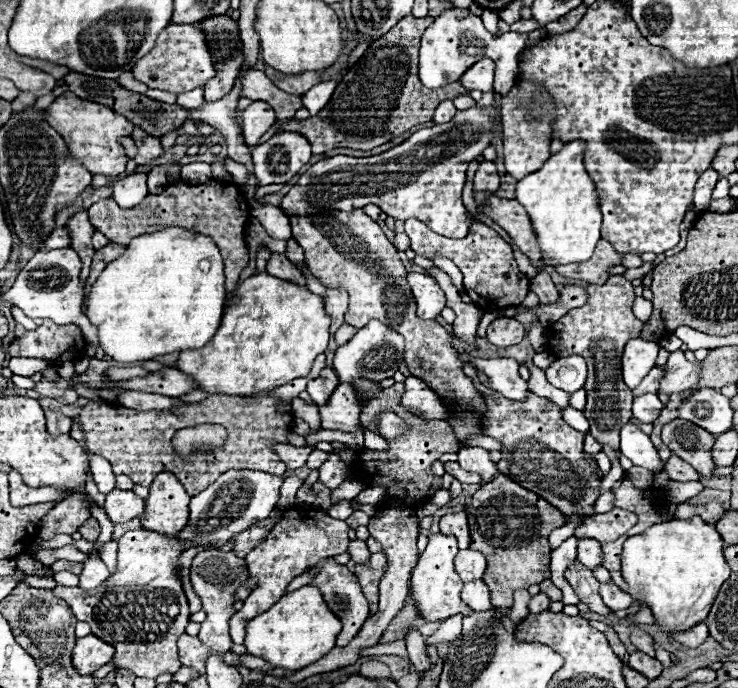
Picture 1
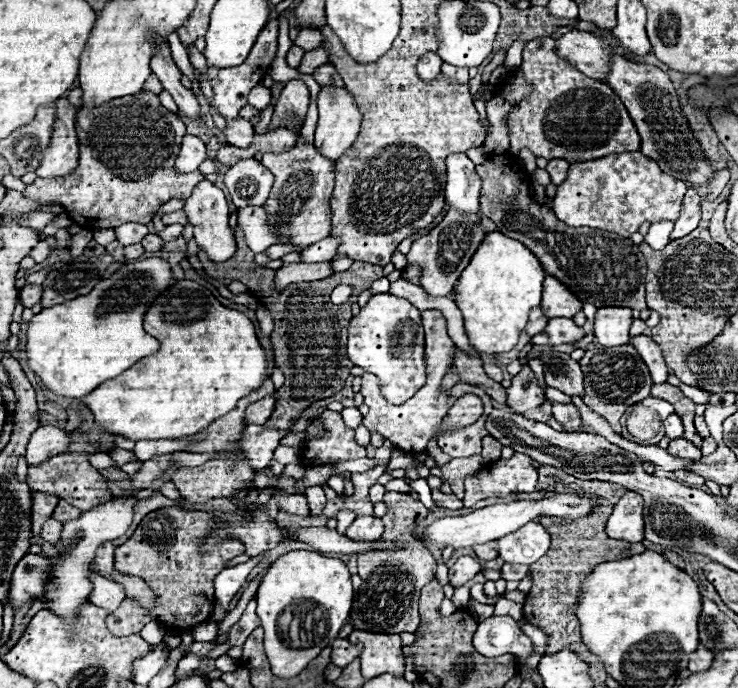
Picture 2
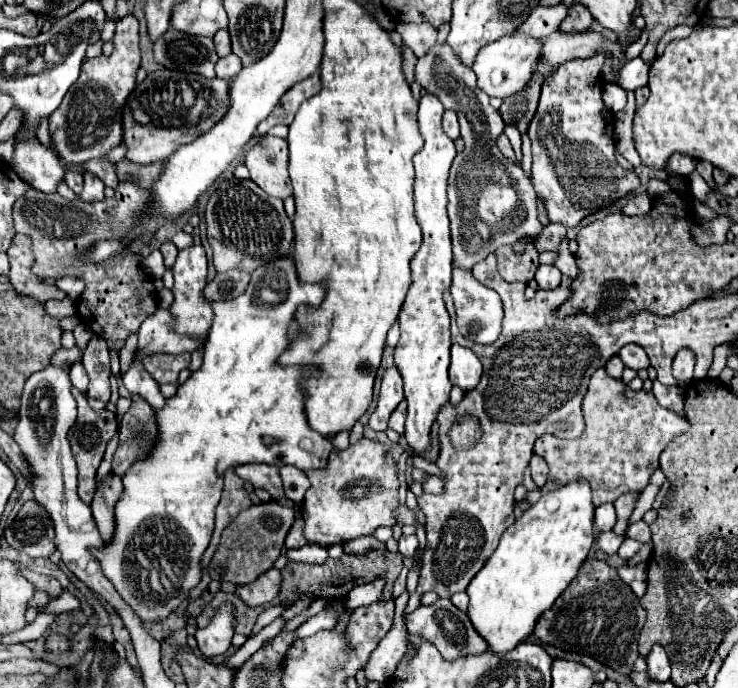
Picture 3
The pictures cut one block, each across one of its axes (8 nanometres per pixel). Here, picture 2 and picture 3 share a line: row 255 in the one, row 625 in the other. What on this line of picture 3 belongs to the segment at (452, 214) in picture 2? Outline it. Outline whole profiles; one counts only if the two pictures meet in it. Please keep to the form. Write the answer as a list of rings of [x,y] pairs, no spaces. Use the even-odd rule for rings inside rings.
[[[438,598],[434,604],[430,606],[420,606],[418,610],[414,610],[412,614],[406,616],[406,628],[410,634],[420,636],[424,640],[428,640],[430,644],[434,644],[438,648],[438,652],[444,656],[444,660],[452,662],[458,660],[462,656],[476,656],[476,654],[484,654],[488,648],[488,642],[484,642],[482,636],[478,636],[476,628],[472,626],[470,618],[466,612],[458,610],[450,600],[446,598]]]

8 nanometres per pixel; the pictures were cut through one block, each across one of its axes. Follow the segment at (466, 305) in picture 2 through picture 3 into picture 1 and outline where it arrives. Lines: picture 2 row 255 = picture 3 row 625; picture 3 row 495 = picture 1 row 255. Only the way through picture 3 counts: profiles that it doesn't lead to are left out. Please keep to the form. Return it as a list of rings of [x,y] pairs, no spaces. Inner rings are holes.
[[[582,140],[564,144],[564,148],[552,154],[540,170],[526,174],[516,186],[516,200],[520,200],[532,220],[546,266],[556,266],[556,262],[584,262],[592,256],[600,240],[600,200],[596,186],[584,168],[584,150],[586,142]]]

